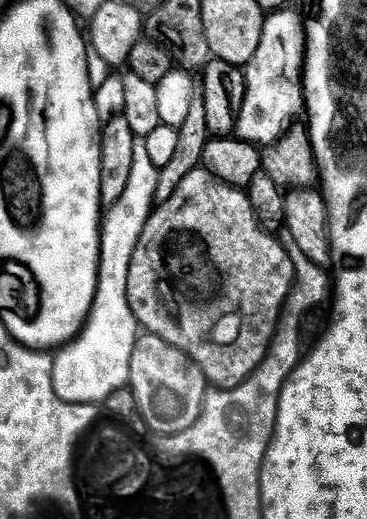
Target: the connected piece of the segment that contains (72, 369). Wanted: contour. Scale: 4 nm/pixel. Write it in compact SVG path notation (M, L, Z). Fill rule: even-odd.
M140 163L133 165L123 195L109 206L103 218L99 279L96 284L95 303L92 305L86 328L53 360L52 382L55 394L64 402L101 404L129 384L130 359L133 358L134 343L140 336L140 328L128 299L129 267L141 231L144 230L148 208L151 206L146 197L143 168L145 166Z

